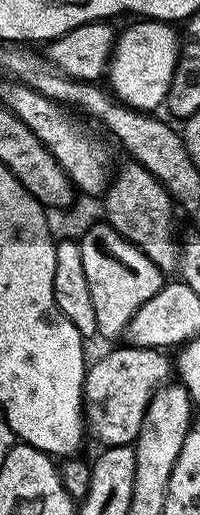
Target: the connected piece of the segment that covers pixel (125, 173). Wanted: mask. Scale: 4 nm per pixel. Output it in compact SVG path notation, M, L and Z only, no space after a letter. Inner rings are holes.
M125 161L124 167L117 169L114 174L114 181L102 195L104 201L104 214L108 225L130 244L134 244L160 270L165 272L175 271L180 257L180 242L178 234L176 238L176 214L174 203L168 190L146 168L139 166L137 162Z

